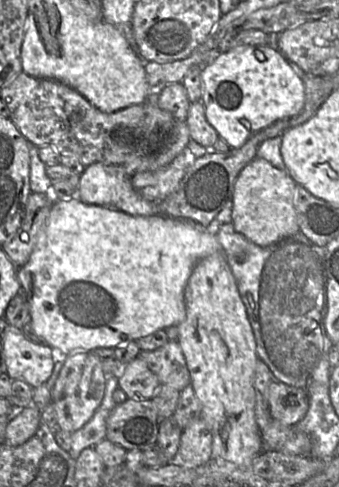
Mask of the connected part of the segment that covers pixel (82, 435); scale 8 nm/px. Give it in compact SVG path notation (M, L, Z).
M108 376L103 400L92 418L79 430L71 433L72 444L70 455L77 459L80 453L106 438L106 422L109 414L116 406L113 392L119 387L116 376Z

